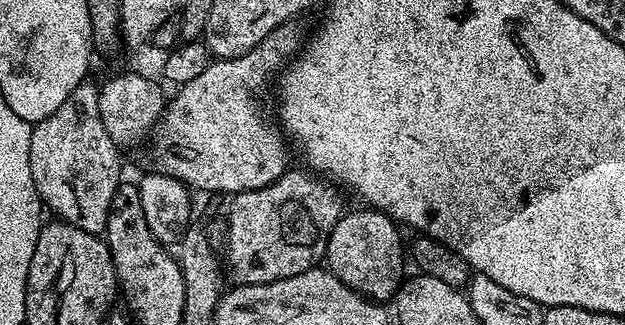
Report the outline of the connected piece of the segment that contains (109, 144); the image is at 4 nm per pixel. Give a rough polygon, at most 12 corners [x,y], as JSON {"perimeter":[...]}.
{"perimeter":[[86,79],[33,125],[31,179],[54,218],[104,230],[119,147]]}

